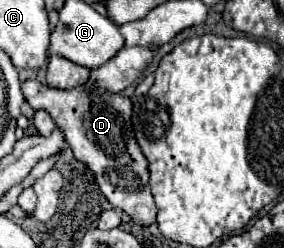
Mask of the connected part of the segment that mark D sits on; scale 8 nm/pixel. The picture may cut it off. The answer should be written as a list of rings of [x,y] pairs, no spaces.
[[[36,80],[22,84],[22,94],[34,110],[46,110],[56,126],[62,130],[66,144],[72,148],[74,158],[84,162],[100,186],[106,200],[124,210],[138,226],[150,226],[156,222],[156,204],[150,192],[150,170],[132,128],[132,102],[122,94],[96,92],[88,84],[56,90]]]

